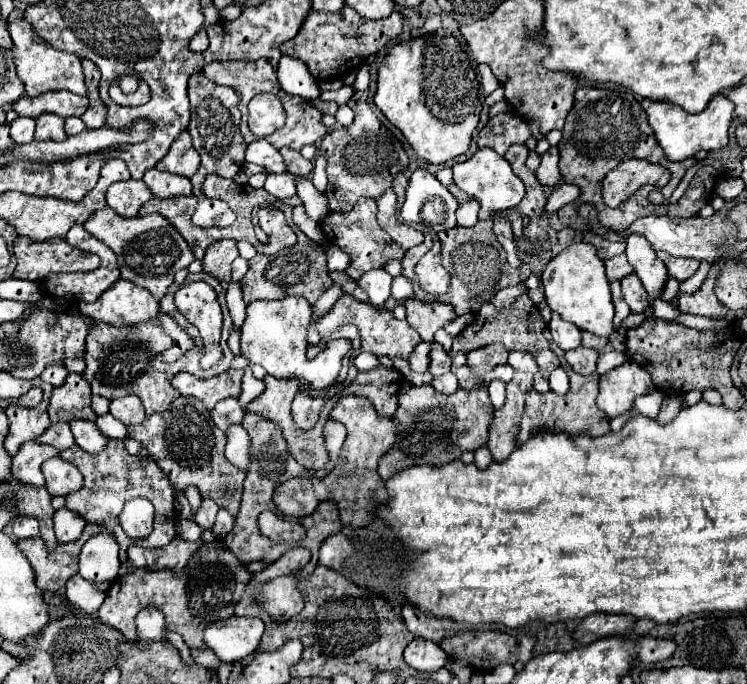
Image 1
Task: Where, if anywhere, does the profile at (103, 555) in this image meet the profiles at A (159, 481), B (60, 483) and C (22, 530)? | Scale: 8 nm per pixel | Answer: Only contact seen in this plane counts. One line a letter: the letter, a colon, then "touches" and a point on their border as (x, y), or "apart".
A: touches (118, 549)
B: apart
C: apart

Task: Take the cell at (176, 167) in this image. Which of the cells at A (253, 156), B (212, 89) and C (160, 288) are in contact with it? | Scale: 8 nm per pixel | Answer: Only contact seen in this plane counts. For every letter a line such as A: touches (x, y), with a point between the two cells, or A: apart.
A: apart
B: touches (196, 151)
C: apart

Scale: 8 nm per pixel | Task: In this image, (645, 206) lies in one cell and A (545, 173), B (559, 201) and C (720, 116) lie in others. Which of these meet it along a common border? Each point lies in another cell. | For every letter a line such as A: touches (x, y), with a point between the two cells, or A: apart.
A: touches (558, 161)
B: touches (575, 199)
C: touches (654, 132)

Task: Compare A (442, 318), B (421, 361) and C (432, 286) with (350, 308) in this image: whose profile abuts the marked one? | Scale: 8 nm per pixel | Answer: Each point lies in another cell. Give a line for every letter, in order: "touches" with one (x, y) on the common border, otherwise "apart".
A: touches (414, 329)
B: touches (413, 349)
C: apart

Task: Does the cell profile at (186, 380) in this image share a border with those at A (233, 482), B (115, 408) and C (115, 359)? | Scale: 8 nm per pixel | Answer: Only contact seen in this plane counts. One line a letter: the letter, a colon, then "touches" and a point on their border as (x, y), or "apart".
A: touches (196, 399)
B: apart
C: touches (195, 376)

